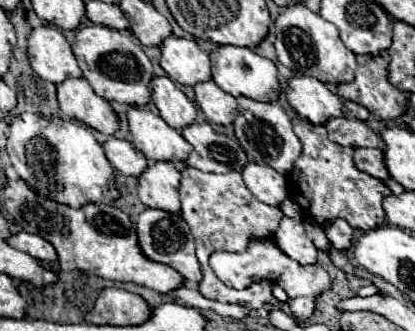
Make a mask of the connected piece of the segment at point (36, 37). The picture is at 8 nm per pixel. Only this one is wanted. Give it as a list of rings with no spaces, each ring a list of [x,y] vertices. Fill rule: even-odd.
[[[53,26],[33,28],[29,34],[29,64],[43,80],[61,84],[65,78],[79,78],[81,68],[67,38]]]

